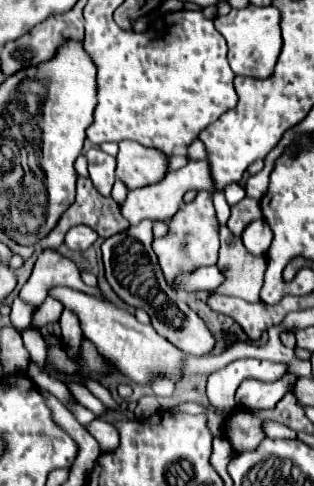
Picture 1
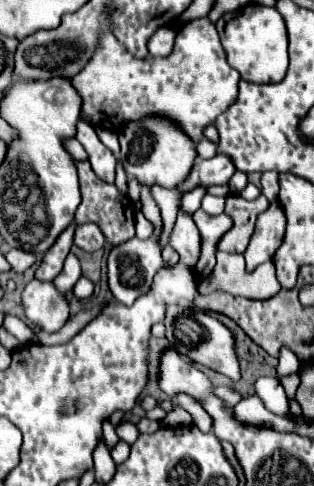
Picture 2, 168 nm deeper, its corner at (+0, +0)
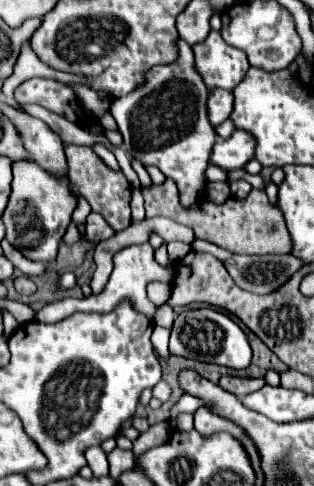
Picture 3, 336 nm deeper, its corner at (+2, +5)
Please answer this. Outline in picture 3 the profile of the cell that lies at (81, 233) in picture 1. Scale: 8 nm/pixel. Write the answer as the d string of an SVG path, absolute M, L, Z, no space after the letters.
M90 212L90 216L86 218L86 230L84 230L84 238L98 244L106 238L110 238L114 234L114 230L106 224L106 220L102 220L100 214Z

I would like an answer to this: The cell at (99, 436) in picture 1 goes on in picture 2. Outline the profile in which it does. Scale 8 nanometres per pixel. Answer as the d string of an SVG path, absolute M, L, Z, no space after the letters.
M122 421L122 423L116 427L116 433L118 433L118 437L120 437L122 441L126 441L126 443L130 443L130 445L132 445L132 443L138 439L138 435L140 435L136 423L130 423L130 421Z

